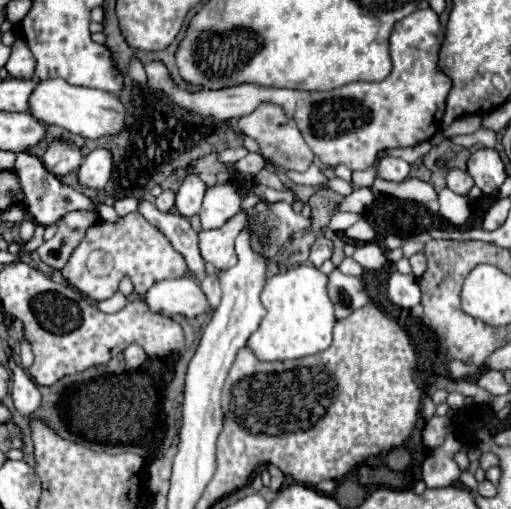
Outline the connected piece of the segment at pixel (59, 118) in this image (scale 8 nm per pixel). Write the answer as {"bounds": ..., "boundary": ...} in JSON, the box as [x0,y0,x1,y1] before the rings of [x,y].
{"bounds":[28,78,124,138],"boundary":[[[60,78],[40,80],[32,96],[28,98],[28,106],[30,106],[30,114],[40,122],[62,126],[68,132],[80,134],[84,138],[100,138],[124,130],[124,106],[116,96],[96,88],[74,86]]]}

